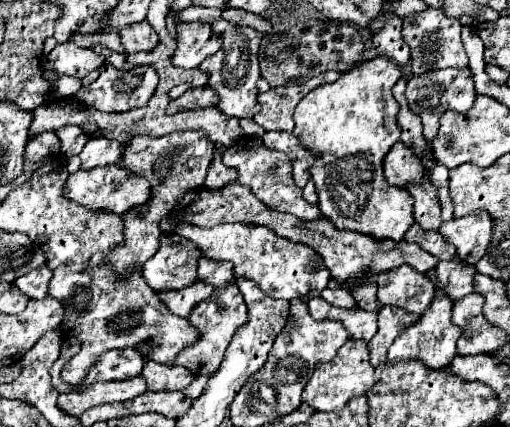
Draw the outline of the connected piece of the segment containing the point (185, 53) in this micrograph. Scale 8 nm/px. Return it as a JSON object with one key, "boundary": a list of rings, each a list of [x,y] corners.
{"boundary":[[[180,22],[178,24],[178,48],[174,52],[174,66],[196,68],[206,56],[218,52],[222,42],[212,34],[210,24]]]}

